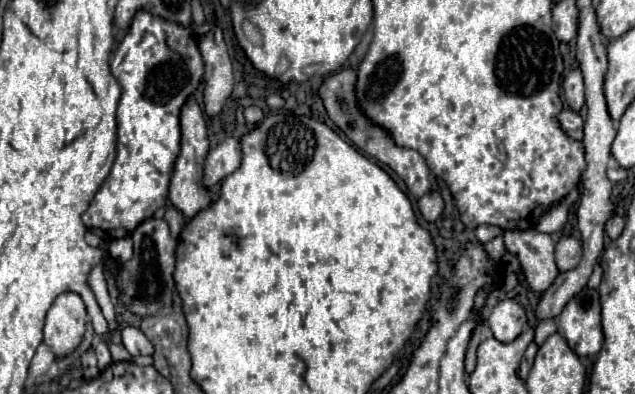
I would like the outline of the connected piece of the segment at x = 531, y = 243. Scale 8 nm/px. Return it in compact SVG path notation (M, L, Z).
M508 230L504 232L504 246L516 254L526 280L534 292L544 292L558 276L554 262L554 238L536 230Z

